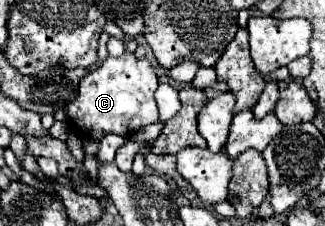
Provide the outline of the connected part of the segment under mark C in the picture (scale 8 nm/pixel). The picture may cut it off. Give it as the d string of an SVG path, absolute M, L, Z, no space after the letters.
M125 52L119 58L109 56L81 78L79 96L67 106L71 126L81 136L89 136L93 140L101 140L107 134L131 138L143 126L157 122L157 104L153 98L155 90L157 74L147 58L139 60L131 52Z

